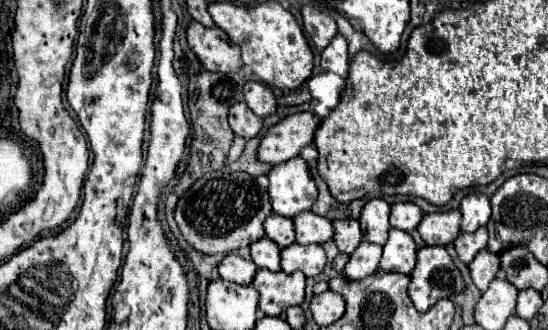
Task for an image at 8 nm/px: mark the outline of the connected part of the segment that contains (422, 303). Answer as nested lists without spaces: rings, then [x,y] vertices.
[[[424,246],[416,252],[416,266],[410,274],[408,296],[418,312],[426,312],[436,300],[464,290],[458,268],[452,264],[446,248]]]

